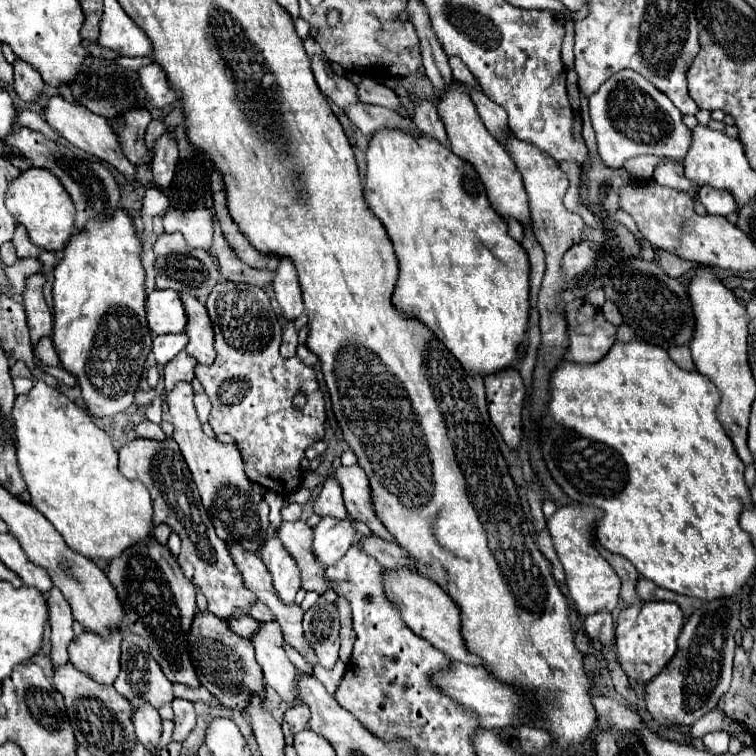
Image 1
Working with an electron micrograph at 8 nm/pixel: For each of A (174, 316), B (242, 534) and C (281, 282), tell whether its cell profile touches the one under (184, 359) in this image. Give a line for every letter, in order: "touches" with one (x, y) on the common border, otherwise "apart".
A: apart
B: touches (176, 383)
C: apart

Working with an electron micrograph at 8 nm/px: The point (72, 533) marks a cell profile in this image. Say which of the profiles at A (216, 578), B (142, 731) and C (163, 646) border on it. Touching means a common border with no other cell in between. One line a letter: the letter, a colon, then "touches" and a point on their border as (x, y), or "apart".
A: touches (140, 482)
B: apart
C: touches (129, 546)

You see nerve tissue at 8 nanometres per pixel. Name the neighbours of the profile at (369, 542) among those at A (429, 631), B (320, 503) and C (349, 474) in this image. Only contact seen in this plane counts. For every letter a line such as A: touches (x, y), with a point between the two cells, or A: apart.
A: touches (397, 566)
B: apart
C: touches (382, 537)

